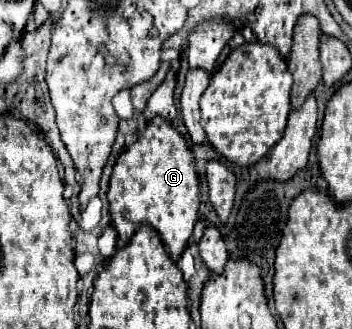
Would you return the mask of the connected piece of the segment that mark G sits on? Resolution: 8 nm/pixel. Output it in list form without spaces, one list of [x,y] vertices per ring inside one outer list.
[[[154,117],[140,139],[120,153],[114,171],[110,175],[108,201],[112,225],[120,241],[128,241],[134,229],[142,223],[152,225],[162,243],[168,247],[172,261],[176,263],[188,245],[192,227],[198,219],[200,195],[194,155],[188,149],[184,137],[162,117]]]

